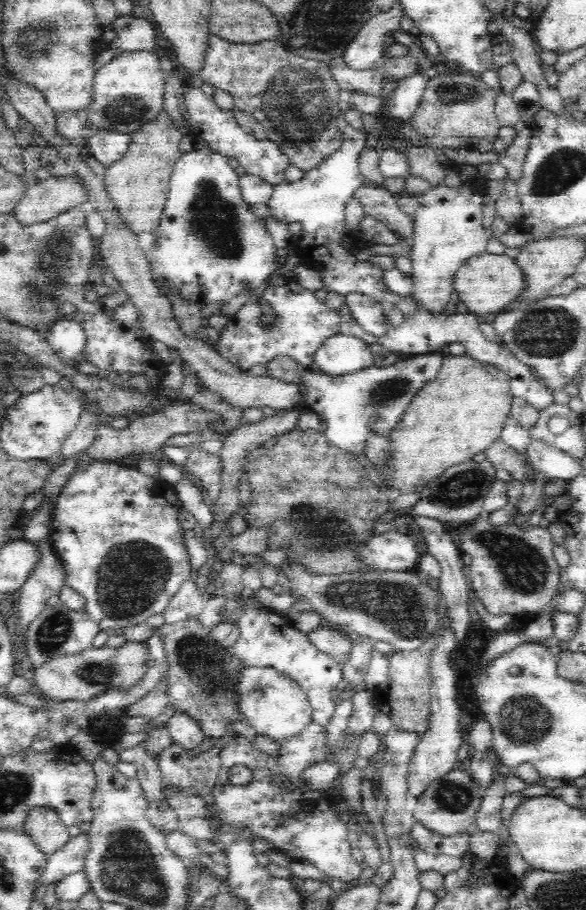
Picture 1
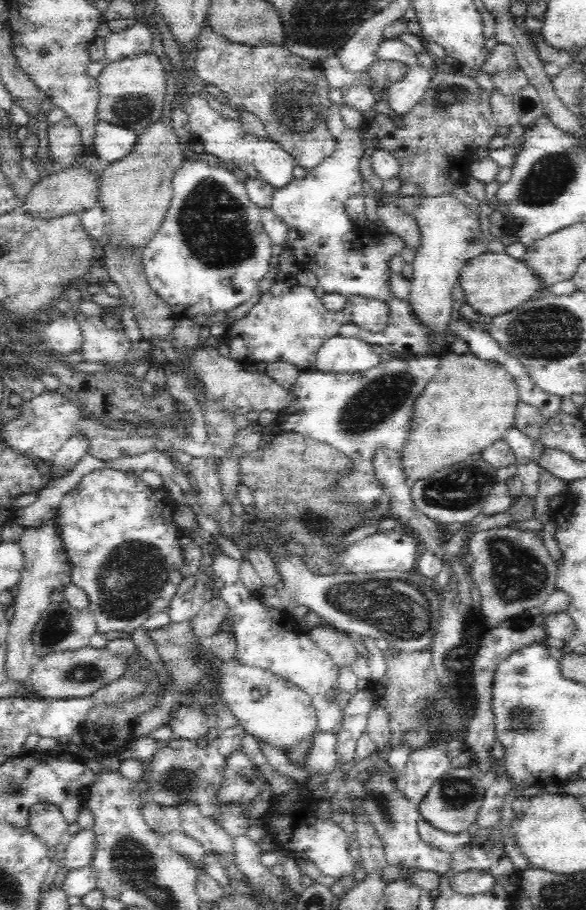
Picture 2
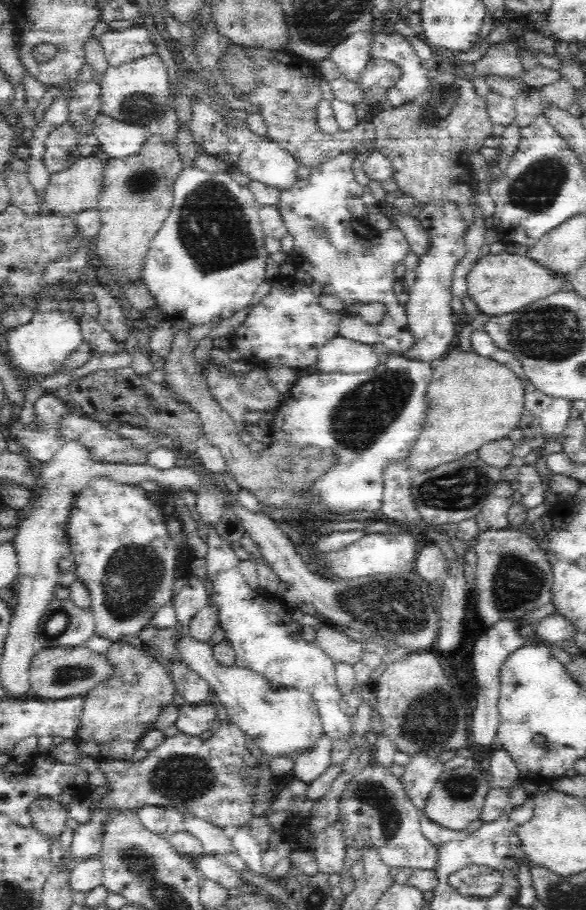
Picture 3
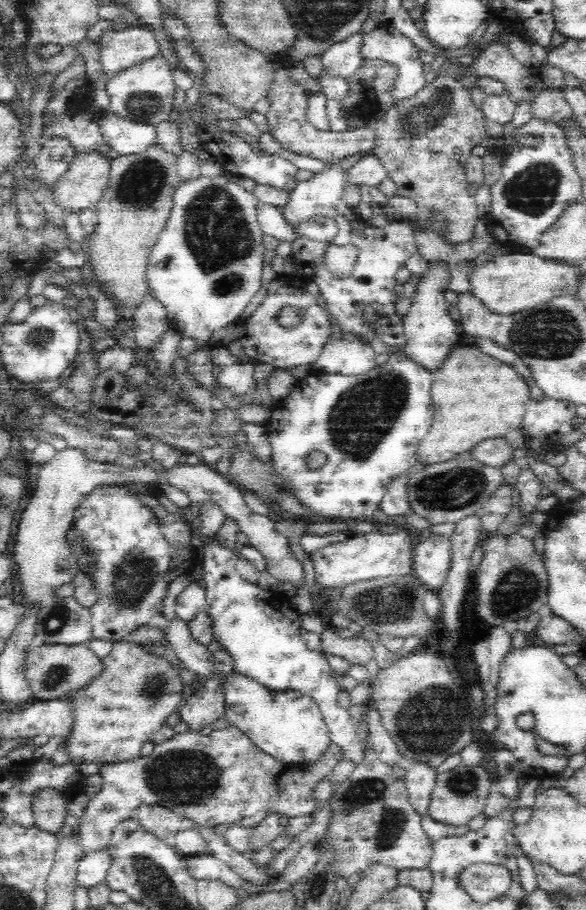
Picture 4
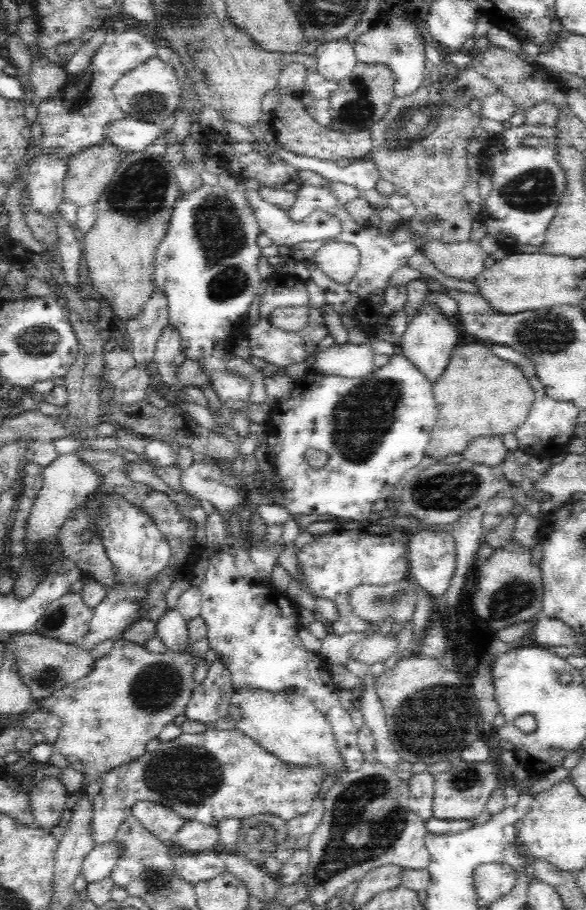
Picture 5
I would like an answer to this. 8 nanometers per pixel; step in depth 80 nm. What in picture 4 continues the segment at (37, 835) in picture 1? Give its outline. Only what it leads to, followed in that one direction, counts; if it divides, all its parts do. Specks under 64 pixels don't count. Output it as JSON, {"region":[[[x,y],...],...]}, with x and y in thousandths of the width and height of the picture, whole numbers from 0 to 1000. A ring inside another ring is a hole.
{"region":[[[72,866],[55,877],[60,908],[78,914],[99,913],[109,902],[114,877],[97,866]]]}

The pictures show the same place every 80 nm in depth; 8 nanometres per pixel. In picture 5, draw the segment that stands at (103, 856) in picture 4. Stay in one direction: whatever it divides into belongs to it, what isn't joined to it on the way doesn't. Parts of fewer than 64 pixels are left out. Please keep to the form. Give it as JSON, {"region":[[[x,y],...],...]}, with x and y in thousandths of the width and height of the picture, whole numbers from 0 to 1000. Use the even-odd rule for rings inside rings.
{"region":[[[200,921],[166,927],[147,940],[138,949],[138,958],[143,960],[143,965],[154,970],[188,963],[208,935],[210,930],[200,924]]]}

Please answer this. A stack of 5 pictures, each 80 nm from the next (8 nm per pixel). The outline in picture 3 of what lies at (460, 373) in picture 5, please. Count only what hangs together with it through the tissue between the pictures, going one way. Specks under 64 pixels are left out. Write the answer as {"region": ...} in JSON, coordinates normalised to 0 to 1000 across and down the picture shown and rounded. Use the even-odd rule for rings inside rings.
{"region":[[[778,381],[739,402],[734,424],[729,431],[729,454],[706,492],[700,495],[696,513],[706,519],[722,519],[749,511],[790,504],[802,497],[814,497],[826,488],[867,480],[884,470],[896,451],[896,424],[862,400],[829,393],[809,386],[790,386]]]}

